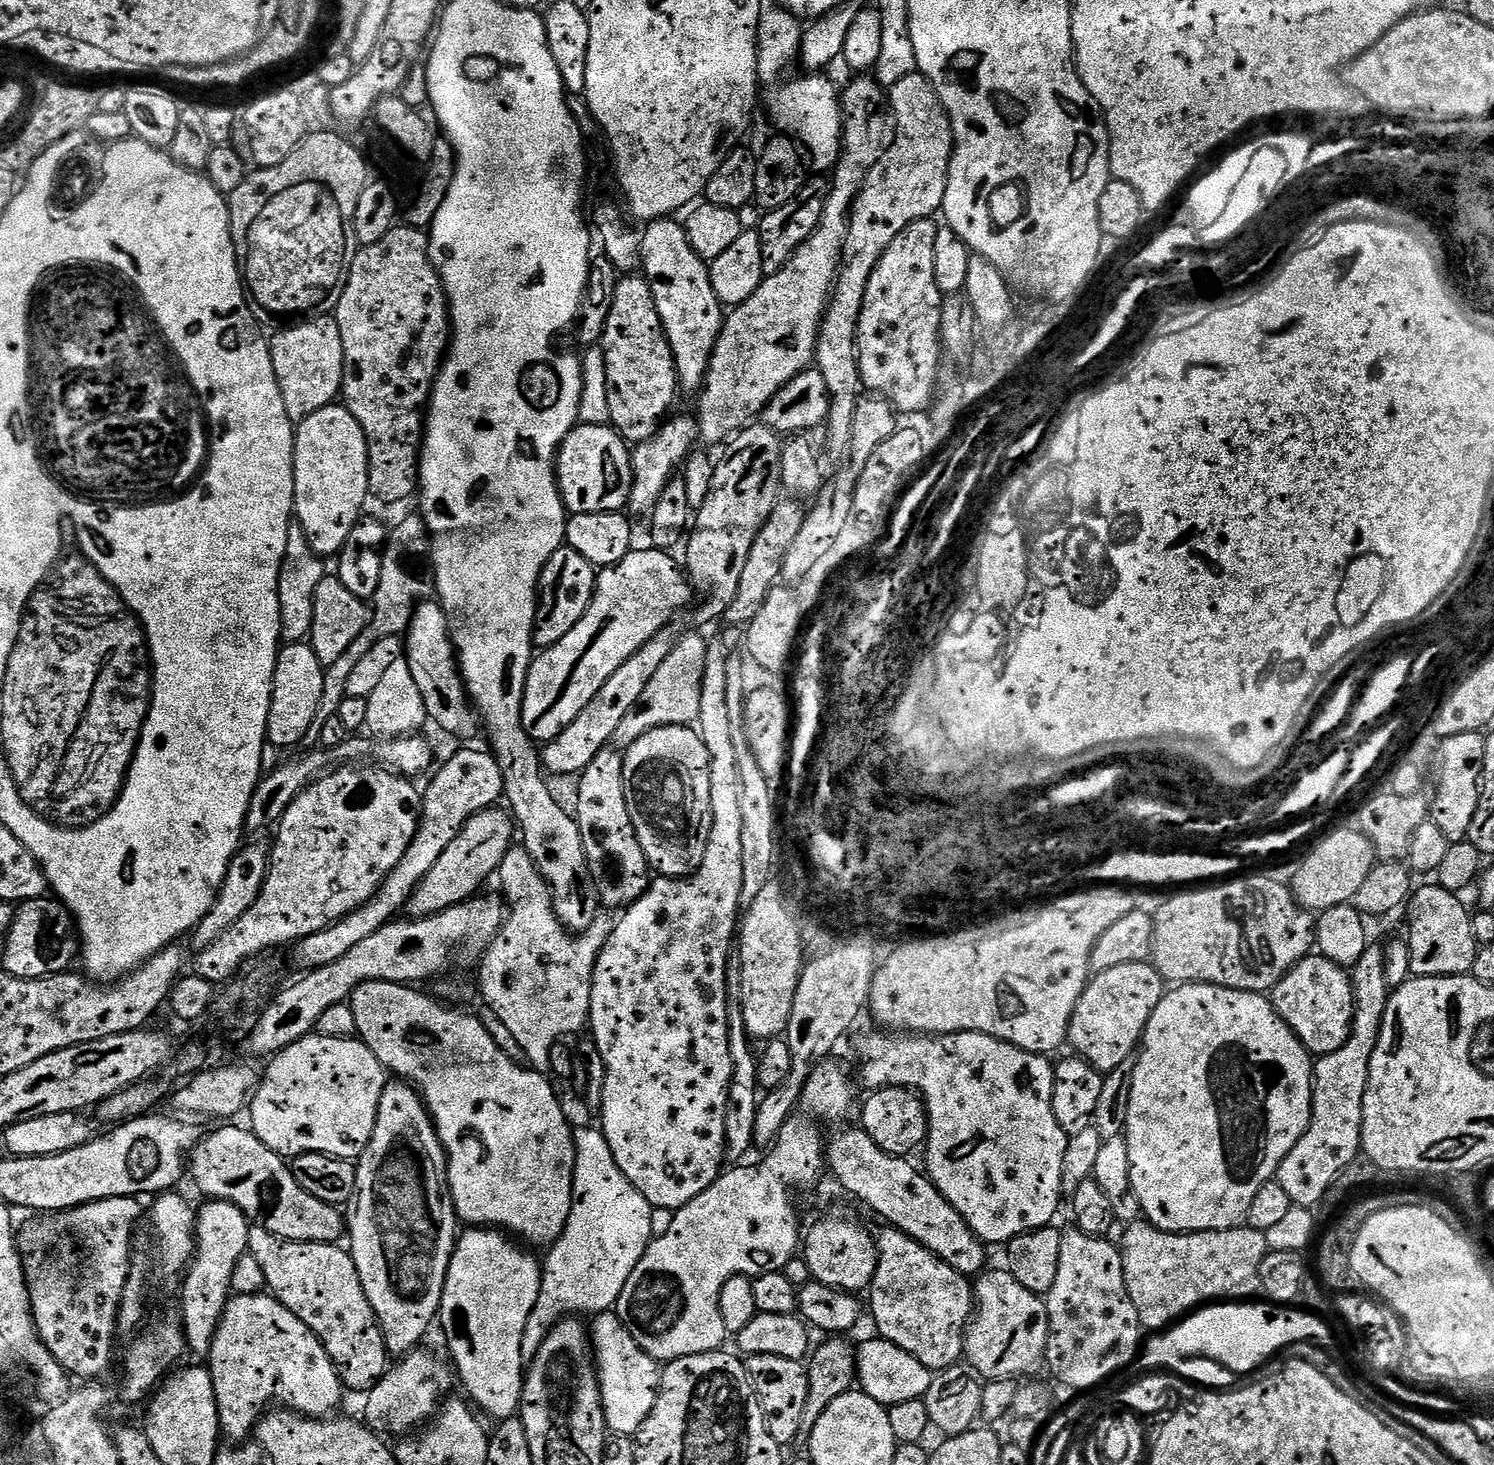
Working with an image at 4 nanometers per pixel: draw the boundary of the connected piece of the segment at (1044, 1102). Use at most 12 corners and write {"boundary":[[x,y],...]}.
{"boundary":[[872,1032],[921,1092],[926,1175],[985,1245],[1053,1223],[1054,1064],[981,1032]]}

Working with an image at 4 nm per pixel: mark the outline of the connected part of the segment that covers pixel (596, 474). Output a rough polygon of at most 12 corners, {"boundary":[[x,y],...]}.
{"boundary":[[577,423],[556,455],[571,515],[619,512],[632,489],[629,445]]}

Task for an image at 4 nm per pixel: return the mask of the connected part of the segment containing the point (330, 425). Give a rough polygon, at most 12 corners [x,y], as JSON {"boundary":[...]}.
{"boundary":[[343,403],[295,425],[294,520],[322,558],[368,495],[368,447]]}

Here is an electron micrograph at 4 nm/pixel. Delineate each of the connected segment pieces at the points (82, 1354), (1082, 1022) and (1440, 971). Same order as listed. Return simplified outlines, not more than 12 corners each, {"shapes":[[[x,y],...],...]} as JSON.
{"shapes":[[[139,1199],[40,1214],[16,1251],[40,1340],[112,1360]],[[1151,962],[1095,973],[1068,1027],[1102,1074],[1141,1047],[1166,982]],[[1417,887],[1407,905],[1412,976],[1467,976],[1472,912]]]}

